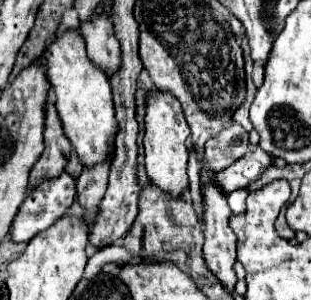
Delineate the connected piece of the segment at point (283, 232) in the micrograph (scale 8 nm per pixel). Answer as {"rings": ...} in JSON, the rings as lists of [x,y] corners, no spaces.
{"rings":[[[285,205],[285,207],[281,209],[281,213],[279,213],[277,223],[275,223],[275,229],[277,229],[277,233],[279,233],[281,237],[291,239],[291,237],[295,237],[295,233],[289,229],[289,225],[287,225],[287,221],[285,221],[285,209],[287,209],[287,205]]]}

